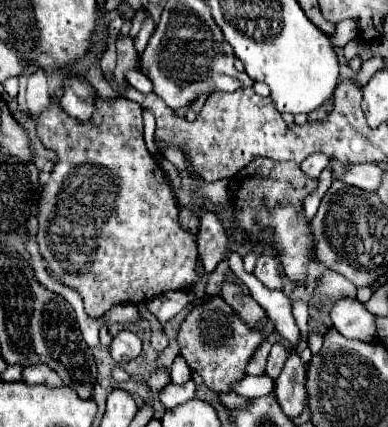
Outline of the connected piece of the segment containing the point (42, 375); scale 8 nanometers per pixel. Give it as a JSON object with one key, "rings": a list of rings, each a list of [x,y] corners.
{"rings":[[[33,366],[33,368],[25,368],[23,370],[23,378],[25,384],[43,384],[49,388],[59,388],[61,386],[61,378],[57,376],[57,372],[53,372],[49,366]]]}

